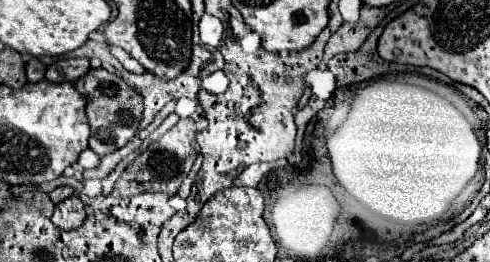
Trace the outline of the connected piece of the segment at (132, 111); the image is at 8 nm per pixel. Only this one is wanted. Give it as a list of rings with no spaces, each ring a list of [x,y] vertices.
[[[90,69],[76,81],[76,89],[86,97],[86,115],[90,123],[90,149],[100,157],[124,147],[138,131],[142,119],[142,97],[124,83],[122,77],[104,69]]]

